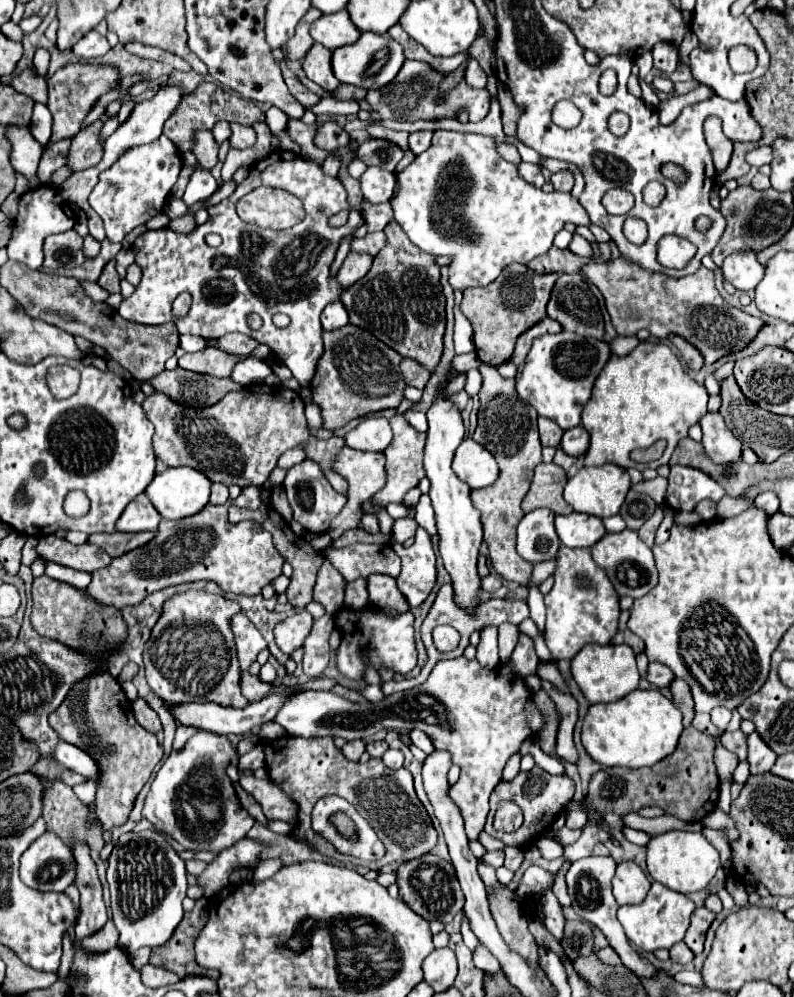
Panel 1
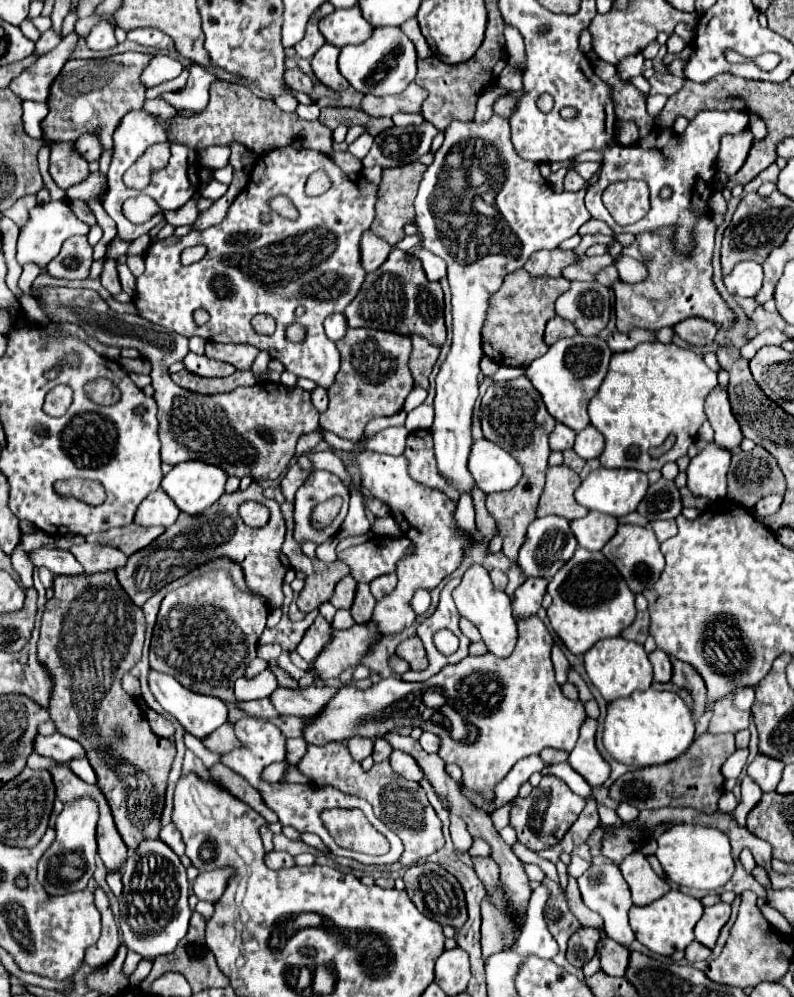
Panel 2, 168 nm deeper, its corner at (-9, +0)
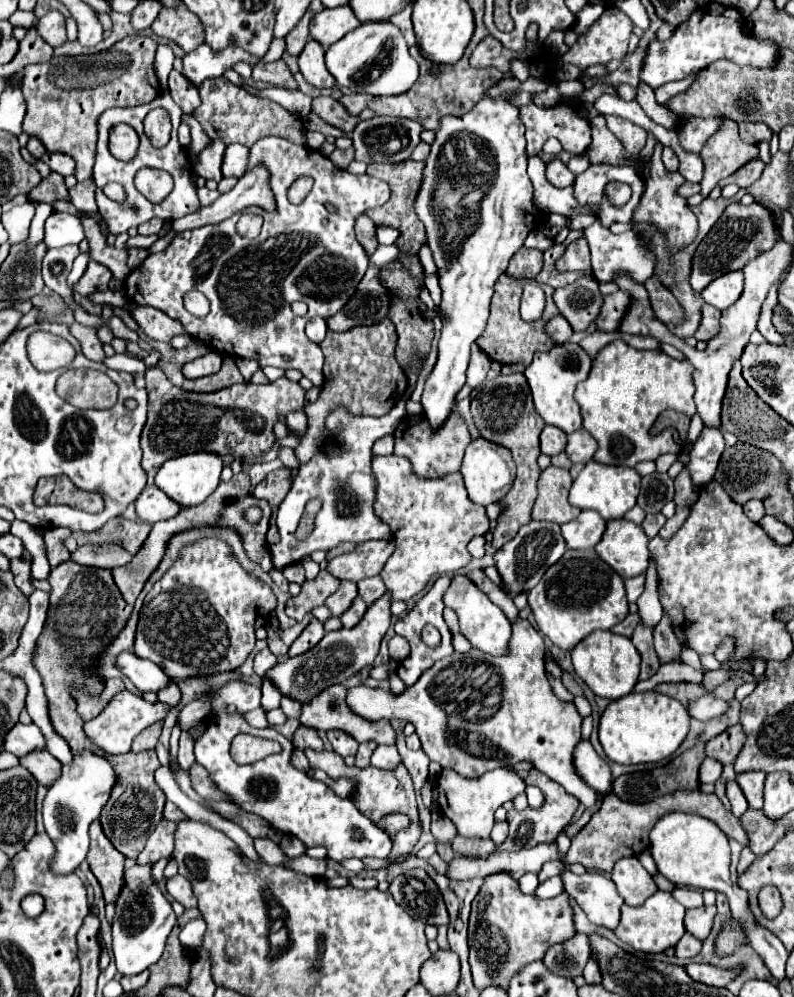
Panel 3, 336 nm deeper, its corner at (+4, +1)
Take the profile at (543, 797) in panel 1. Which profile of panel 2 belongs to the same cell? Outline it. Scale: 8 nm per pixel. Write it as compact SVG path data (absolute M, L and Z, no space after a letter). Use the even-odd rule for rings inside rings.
M547 774L547 776L543 776L541 784L531 790L531 794L527 798L515 798L511 802L509 824L515 828L517 840L521 844L525 844L529 850L541 852L541 850L551 848L557 842L561 842L565 832L577 820L583 806L585 806L585 800L579 794L575 794L561 778L557 778L553 774Z

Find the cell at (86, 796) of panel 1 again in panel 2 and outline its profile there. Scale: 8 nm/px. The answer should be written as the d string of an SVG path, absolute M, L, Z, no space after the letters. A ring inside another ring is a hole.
M77 758L75 762L69 762L69 768L71 768L81 780L85 780L85 782L89 782L89 784L97 784L97 774L95 774L95 770L91 768L89 760Z

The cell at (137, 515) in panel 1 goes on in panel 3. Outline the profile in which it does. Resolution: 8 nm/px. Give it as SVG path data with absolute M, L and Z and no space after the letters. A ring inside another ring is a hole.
M156 485L146 487L140 497L136 499L136 513L148 521L148 523L156 523L156 521L164 521L174 517L178 511L182 509L180 503L172 501L164 491L160 491Z

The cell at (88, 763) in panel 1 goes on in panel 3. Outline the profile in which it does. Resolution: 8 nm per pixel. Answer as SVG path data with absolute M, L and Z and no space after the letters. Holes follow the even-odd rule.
M16 723L4 735L4 751L14 753L16 757L22 757L22 755L30 753L32 749L46 749L44 743L46 741L42 737L42 731L34 723L30 723L30 725Z

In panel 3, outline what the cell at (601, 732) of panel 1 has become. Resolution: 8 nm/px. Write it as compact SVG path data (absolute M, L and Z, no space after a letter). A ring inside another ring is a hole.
M656 691L630 693L612 701L600 717L600 743L610 761L630 763L656 763L670 757L686 739L690 729L690 715L686 707Z

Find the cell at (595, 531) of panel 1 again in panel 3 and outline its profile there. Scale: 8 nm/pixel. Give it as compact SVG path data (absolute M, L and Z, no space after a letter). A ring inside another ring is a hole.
M582 511L574 521L562 525L562 535L568 549L594 547L606 529L606 521L596 511Z

